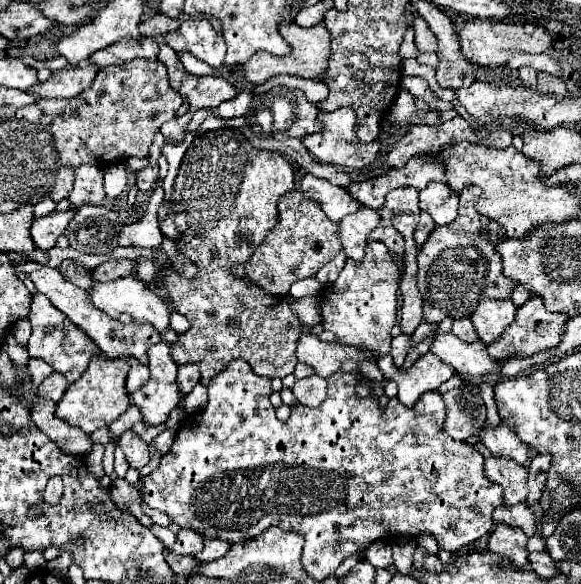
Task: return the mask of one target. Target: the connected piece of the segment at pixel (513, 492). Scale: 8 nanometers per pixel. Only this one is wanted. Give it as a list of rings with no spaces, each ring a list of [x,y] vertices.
[[[486,458],[486,478],[500,484],[504,488],[504,502],[506,506],[514,506],[526,500],[528,486],[526,486],[526,468],[518,466],[514,460],[508,458]]]

